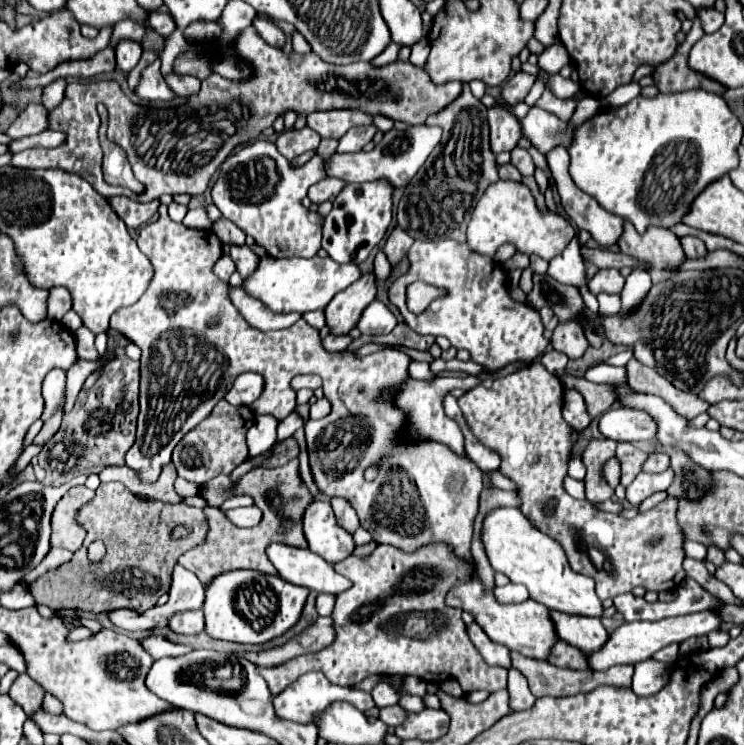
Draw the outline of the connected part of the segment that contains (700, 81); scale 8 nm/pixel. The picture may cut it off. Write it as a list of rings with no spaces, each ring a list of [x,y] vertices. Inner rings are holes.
[[[699,19],[693,21],[691,31],[687,33],[685,41],[679,43],[679,47],[675,49],[673,57],[667,59],[661,65],[653,67],[653,81],[657,85],[657,89],[661,93],[671,93],[671,91],[683,91],[683,89],[695,89],[695,87],[703,87],[709,89],[713,93],[723,95],[727,91],[727,87],[723,87],[721,83],[705,77],[703,73],[697,73],[693,69],[689,69],[687,57],[689,57],[689,49],[703,37],[703,29]]]

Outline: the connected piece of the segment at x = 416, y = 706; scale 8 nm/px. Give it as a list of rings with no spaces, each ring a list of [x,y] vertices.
[[[403,695],[399,705],[407,711],[423,711],[425,709],[425,701],[423,697],[417,697],[417,695]]]

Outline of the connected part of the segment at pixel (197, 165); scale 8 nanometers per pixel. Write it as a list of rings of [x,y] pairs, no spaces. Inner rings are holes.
[[[247,27],[241,33],[235,47],[241,59],[253,65],[253,77],[243,83],[231,83],[213,73],[203,81],[199,95],[191,95],[185,105],[175,109],[139,107],[115,81],[71,81],[65,89],[63,103],[49,113],[49,129],[63,131],[67,135],[65,143],[55,149],[33,147],[15,153],[11,165],[23,169],[53,167],[77,173],[103,197],[125,195],[135,201],[149,203],[163,193],[199,195],[207,189],[217,167],[237,145],[257,139],[263,129],[273,125],[277,115],[289,109],[305,115],[323,109],[361,109],[371,115],[381,113],[409,125],[423,125],[429,115],[445,109],[463,91],[461,81],[433,85],[429,75],[409,61],[395,61],[385,67],[373,67],[363,61],[329,65],[315,53],[287,55],[281,49],[267,45],[253,27]],[[97,103],[103,103],[109,109],[109,139],[125,149],[135,177],[145,185],[141,195],[135,195],[127,187],[111,187],[103,181],[101,147],[97,139]]]

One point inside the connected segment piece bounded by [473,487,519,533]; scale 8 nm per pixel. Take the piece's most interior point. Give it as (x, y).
(492, 498)

